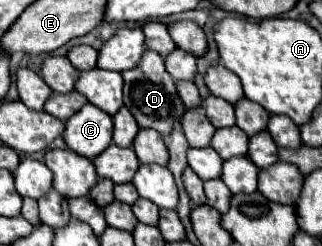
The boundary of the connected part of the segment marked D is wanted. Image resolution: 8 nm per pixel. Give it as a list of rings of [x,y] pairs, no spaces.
[[[145,50],[141,62],[131,70],[121,72],[121,76],[123,76],[123,104],[133,112],[137,124],[141,128],[153,128],[163,136],[167,136],[171,128],[177,126],[179,118],[185,114],[185,106],[181,106],[181,98],[175,92],[173,78],[169,76],[169,72],[165,72],[163,58],[153,50]]]

